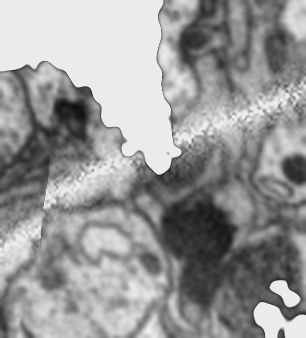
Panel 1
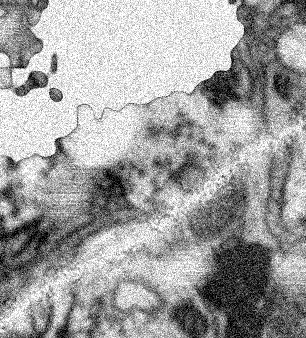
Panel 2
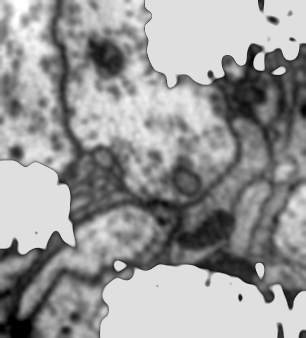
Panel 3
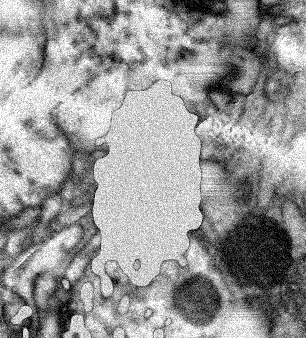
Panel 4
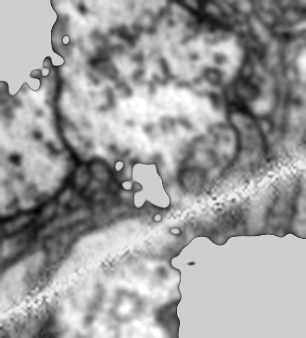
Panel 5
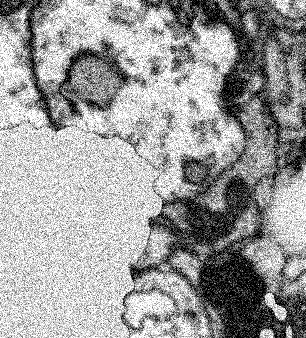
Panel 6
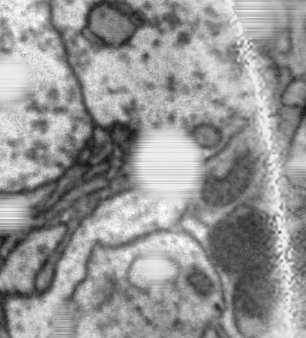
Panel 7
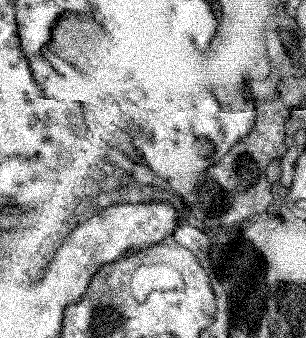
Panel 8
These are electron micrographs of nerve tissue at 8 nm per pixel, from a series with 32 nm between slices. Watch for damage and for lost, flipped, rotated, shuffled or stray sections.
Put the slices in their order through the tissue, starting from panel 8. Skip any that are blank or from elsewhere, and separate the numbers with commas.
8, 6, 1, 7, 2, 3, 5, 4

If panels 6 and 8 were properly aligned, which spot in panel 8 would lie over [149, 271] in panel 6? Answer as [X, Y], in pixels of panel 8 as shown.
[157, 245]

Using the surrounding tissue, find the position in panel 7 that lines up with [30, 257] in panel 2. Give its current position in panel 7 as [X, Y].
[47, 210]

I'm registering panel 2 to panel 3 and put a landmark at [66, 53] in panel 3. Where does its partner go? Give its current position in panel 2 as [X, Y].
[39, 78]

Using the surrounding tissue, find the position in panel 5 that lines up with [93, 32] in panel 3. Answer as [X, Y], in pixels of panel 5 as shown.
[82, 37]

